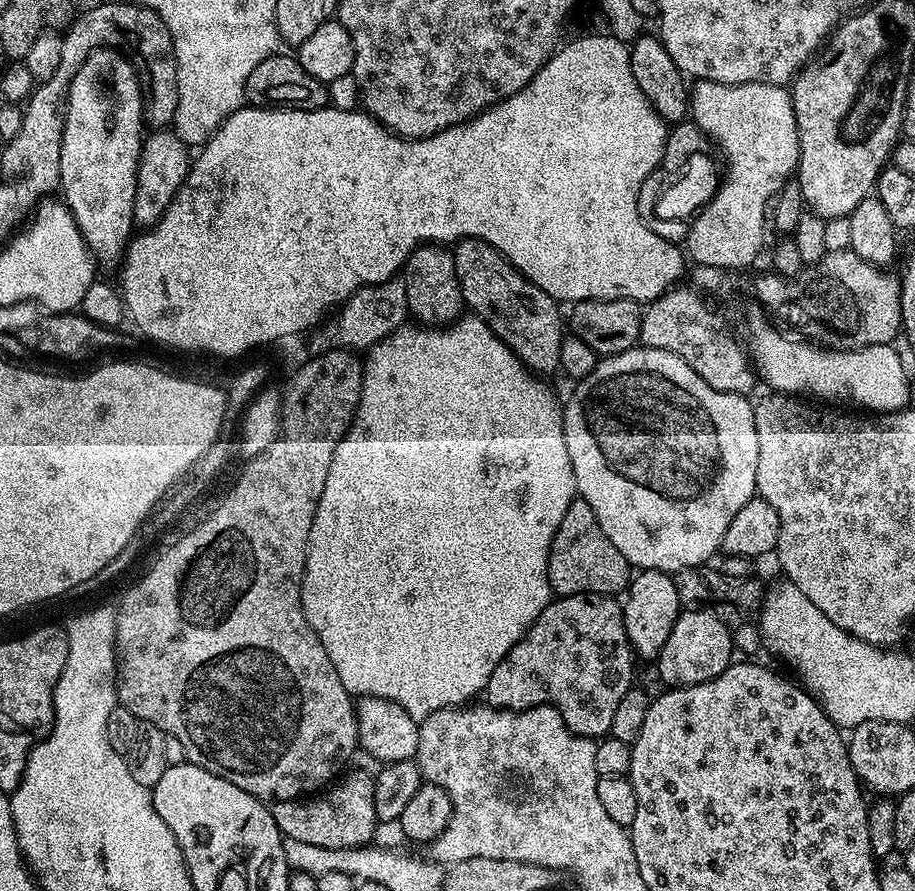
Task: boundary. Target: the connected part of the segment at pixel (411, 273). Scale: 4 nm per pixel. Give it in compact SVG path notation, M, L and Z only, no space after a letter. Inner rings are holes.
M431 242L421 243L415 248L402 269L406 286L408 311L417 316L424 326L447 326L459 320L465 311L464 291L460 288L458 274L454 270L454 258L447 247Z

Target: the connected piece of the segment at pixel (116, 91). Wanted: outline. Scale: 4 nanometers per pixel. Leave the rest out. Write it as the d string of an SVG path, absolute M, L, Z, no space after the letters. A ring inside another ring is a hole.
M101 46L93 48L91 54L89 54L86 58L86 62L82 62L82 66L78 66L78 70L70 82L68 95L62 109L64 114L64 129L60 135L60 166L58 169L58 175L60 175L60 188L64 191L64 196L62 195L63 203L67 204L68 209L72 211L72 217L76 219L76 224L80 227L80 233L84 235L84 240L87 241L89 247L95 252L95 255L100 258L103 258L103 256L116 255L116 257L119 257L121 253L125 251L126 245L129 243L130 237L133 235L136 175L138 174L138 162L140 161L140 148L144 144L144 138L146 135L146 121L144 118L144 90L142 87L141 77L138 75L137 65L135 63L132 65L122 53L115 52L112 48L115 47ZM104 99L108 99L108 105L104 105L103 102L100 101Z

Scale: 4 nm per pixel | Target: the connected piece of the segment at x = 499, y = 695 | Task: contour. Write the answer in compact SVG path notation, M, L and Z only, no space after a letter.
M583 592L553 598L506 658L494 666L494 674L488 679L486 700L491 707L507 708L510 712L550 704L562 714L566 726L575 736L603 738L609 735L619 702L634 687L632 660L634 653L626 634L624 610L616 596Z

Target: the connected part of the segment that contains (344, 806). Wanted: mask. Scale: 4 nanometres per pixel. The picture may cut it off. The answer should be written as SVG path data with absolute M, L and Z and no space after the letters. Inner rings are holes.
M352 770L311 798L275 801L271 809L280 835L295 841L310 842L313 846L361 848L371 845L374 840L372 835L378 829L374 808L375 781L375 775L371 772Z

